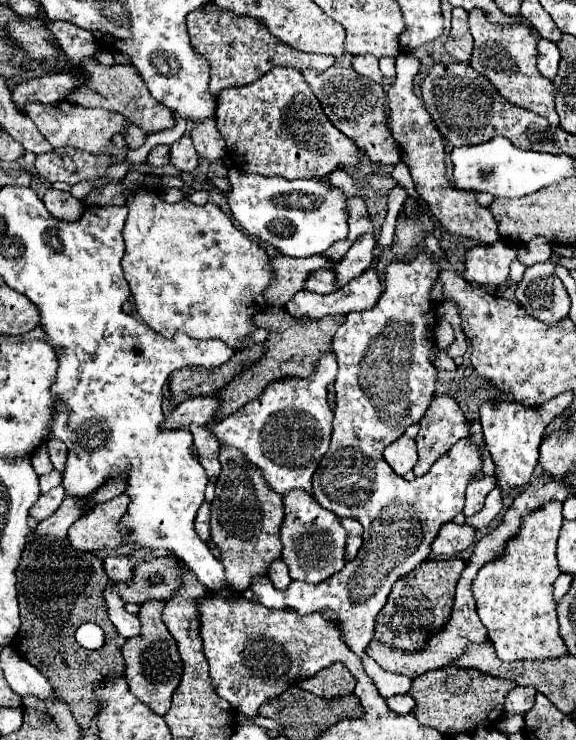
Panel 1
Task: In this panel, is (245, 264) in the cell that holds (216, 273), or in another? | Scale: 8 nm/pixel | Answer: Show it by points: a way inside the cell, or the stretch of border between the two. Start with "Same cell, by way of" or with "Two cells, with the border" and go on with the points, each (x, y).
Same cell, by way of (235, 284)

